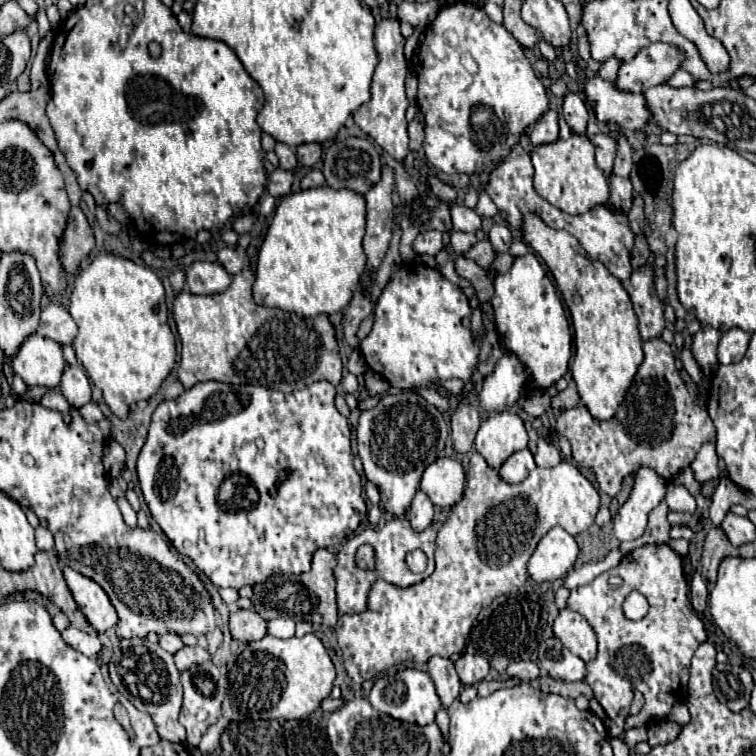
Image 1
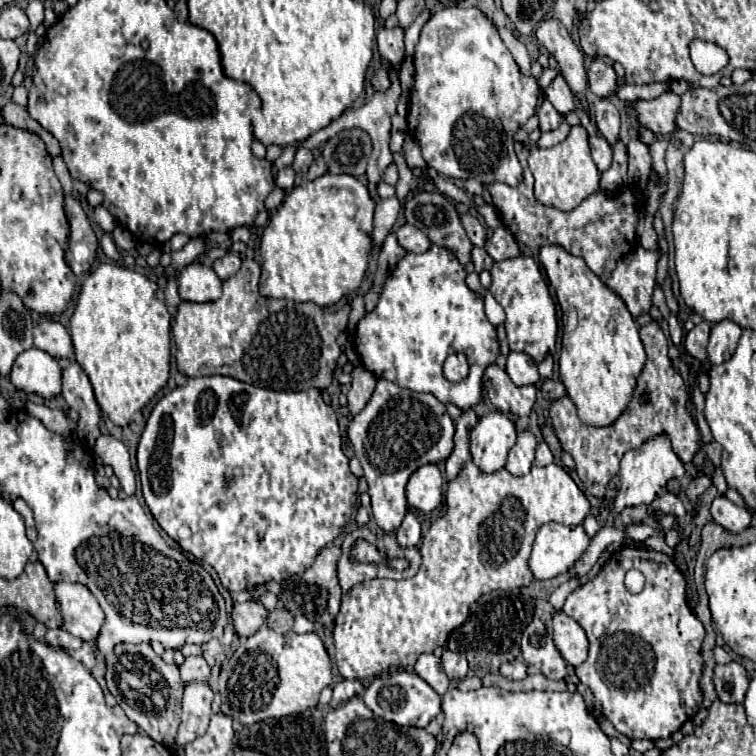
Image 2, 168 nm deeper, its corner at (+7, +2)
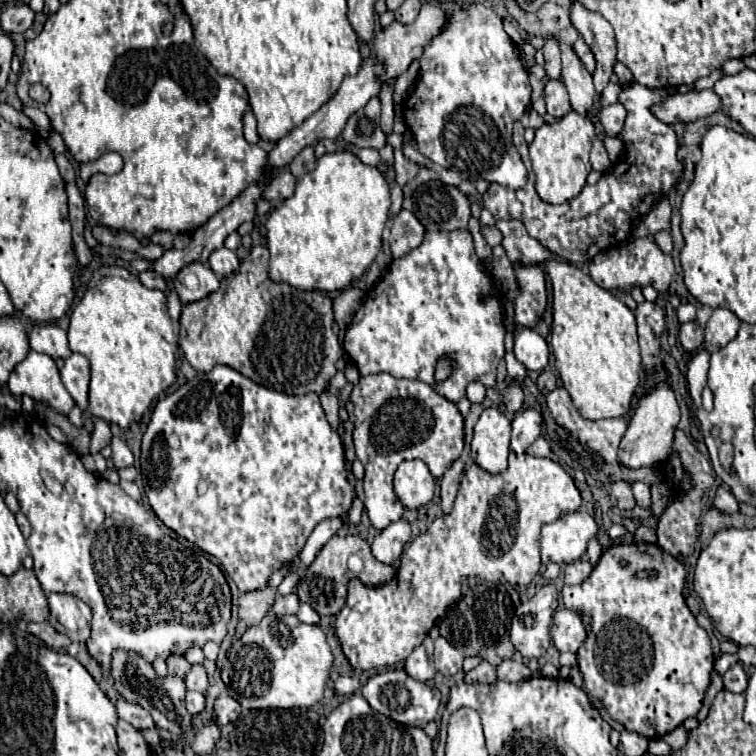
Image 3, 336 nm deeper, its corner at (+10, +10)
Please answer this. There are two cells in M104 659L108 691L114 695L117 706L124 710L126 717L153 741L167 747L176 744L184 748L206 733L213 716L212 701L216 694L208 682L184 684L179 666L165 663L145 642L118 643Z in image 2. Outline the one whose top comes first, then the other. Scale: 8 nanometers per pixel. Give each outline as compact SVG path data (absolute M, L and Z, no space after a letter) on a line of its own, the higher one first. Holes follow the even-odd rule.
M145 642L118 643L104 659L106 686L114 695L117 706L153 741L167 747L174 745L181 722L181 702L185 686L179 666L165 663L151 645Z
M191 681L184 686L181 702L181 722L177 729L175 744L188 745L206 733L213 716L212 701L215 692L208 682Z

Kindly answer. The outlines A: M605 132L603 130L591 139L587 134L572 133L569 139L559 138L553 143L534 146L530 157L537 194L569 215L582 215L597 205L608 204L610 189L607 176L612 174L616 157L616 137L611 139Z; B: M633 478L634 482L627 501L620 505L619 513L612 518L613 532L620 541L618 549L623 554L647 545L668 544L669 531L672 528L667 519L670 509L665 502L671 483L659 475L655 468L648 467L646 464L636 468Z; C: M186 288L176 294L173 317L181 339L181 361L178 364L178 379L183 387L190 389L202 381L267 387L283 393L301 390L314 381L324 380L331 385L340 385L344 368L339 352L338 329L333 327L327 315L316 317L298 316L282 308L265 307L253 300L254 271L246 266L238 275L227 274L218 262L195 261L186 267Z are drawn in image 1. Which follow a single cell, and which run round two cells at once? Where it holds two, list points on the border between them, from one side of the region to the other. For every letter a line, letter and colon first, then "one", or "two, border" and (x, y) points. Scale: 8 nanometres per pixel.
A: two, border (591, 139), (596, 164), (606, 177)
B: two, border (664, 500), (648, 513), (641, 534), (620, 542)
C: two, border (232, 276), (227, 288), (213, 294), (194, 294), (187, 287)

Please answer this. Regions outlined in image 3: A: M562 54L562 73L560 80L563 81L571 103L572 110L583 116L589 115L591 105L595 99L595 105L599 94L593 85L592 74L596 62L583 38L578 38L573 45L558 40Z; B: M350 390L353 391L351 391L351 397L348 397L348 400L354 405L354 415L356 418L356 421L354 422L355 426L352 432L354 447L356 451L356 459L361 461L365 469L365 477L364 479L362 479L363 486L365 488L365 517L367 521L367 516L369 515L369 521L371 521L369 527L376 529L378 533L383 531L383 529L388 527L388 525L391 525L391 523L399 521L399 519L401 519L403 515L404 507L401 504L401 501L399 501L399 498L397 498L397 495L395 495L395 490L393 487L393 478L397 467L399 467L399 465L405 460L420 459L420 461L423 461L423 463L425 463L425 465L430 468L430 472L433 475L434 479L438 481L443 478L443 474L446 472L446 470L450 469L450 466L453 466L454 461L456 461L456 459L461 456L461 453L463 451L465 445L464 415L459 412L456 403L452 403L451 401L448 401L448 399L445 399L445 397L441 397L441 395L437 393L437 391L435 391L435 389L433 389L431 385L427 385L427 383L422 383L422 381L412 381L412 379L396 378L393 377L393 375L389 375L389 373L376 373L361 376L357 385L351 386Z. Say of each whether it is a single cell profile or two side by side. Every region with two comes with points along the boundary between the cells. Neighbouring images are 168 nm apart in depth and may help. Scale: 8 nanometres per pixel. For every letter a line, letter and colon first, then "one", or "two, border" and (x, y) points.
A: two, border (572, 45), (573, 52), (591, 74)
B: one

